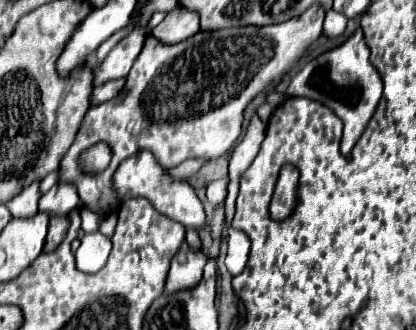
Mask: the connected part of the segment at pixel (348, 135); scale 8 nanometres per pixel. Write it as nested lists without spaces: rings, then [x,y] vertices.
[[[357,30],[347,42],[339,48],[325,52],[323,56],[309,62],[301,72],[297,72],[287,88],[287,96],[303,96],[317,100],[329,106],[341,120],[343,120],[343,138],[341,138],[341,152],[347,156],[359,136],[363,134],[367,122],[371,120],[377,102],[383,92],[383,82],[379,72],[369,62],[369,48],[365,44],[363,32]]]

